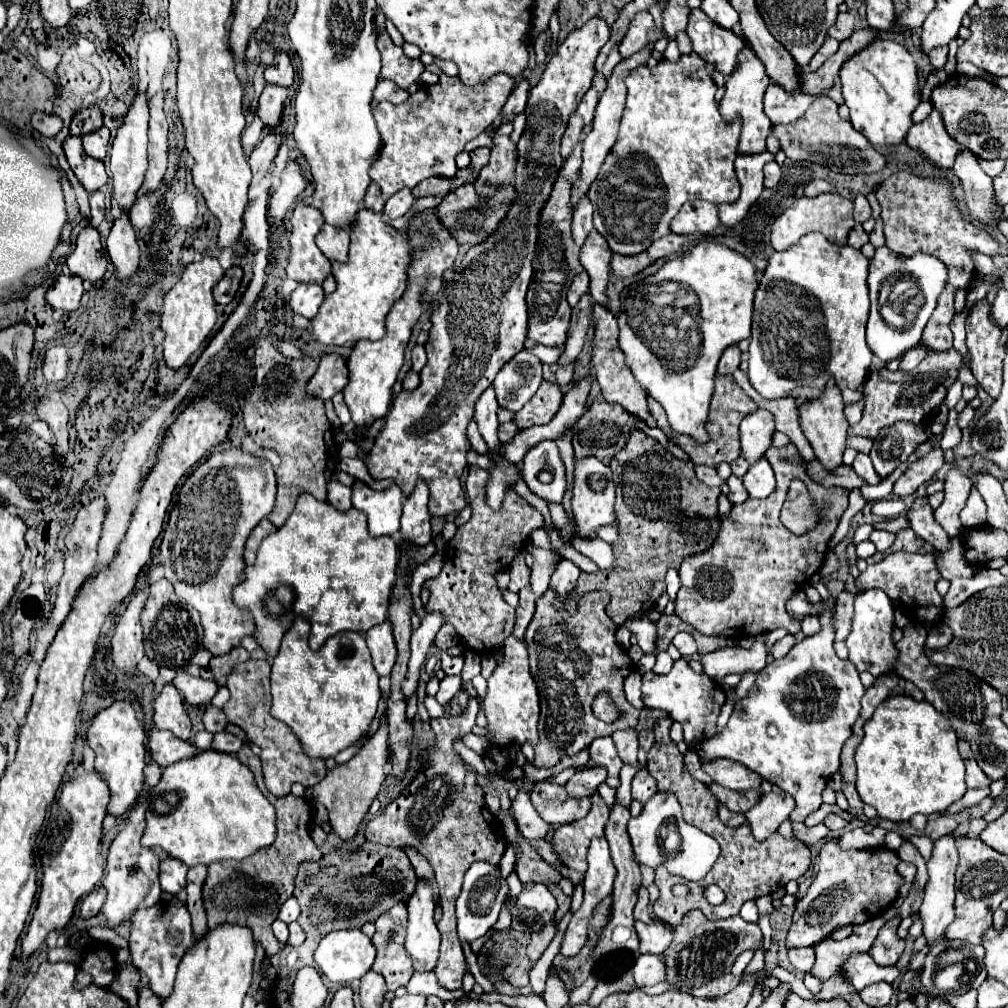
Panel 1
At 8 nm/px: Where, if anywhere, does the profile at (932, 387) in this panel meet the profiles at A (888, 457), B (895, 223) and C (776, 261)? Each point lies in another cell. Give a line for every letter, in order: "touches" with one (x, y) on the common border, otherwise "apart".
A: touches (901, 420)
B: touches (941, 351)
C: touches (863, 383)

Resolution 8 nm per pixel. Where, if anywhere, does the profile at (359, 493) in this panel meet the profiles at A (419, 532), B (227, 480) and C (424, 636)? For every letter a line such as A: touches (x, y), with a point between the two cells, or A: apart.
A: touches (401, 515)
B: apart
C: apart

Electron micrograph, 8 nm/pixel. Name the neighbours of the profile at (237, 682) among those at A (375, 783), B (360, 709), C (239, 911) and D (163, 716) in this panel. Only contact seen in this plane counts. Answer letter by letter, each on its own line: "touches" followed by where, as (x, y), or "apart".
A: touches (318, 782)
B: touches (285, 722)
C: touches (266, 786)
D: apart

